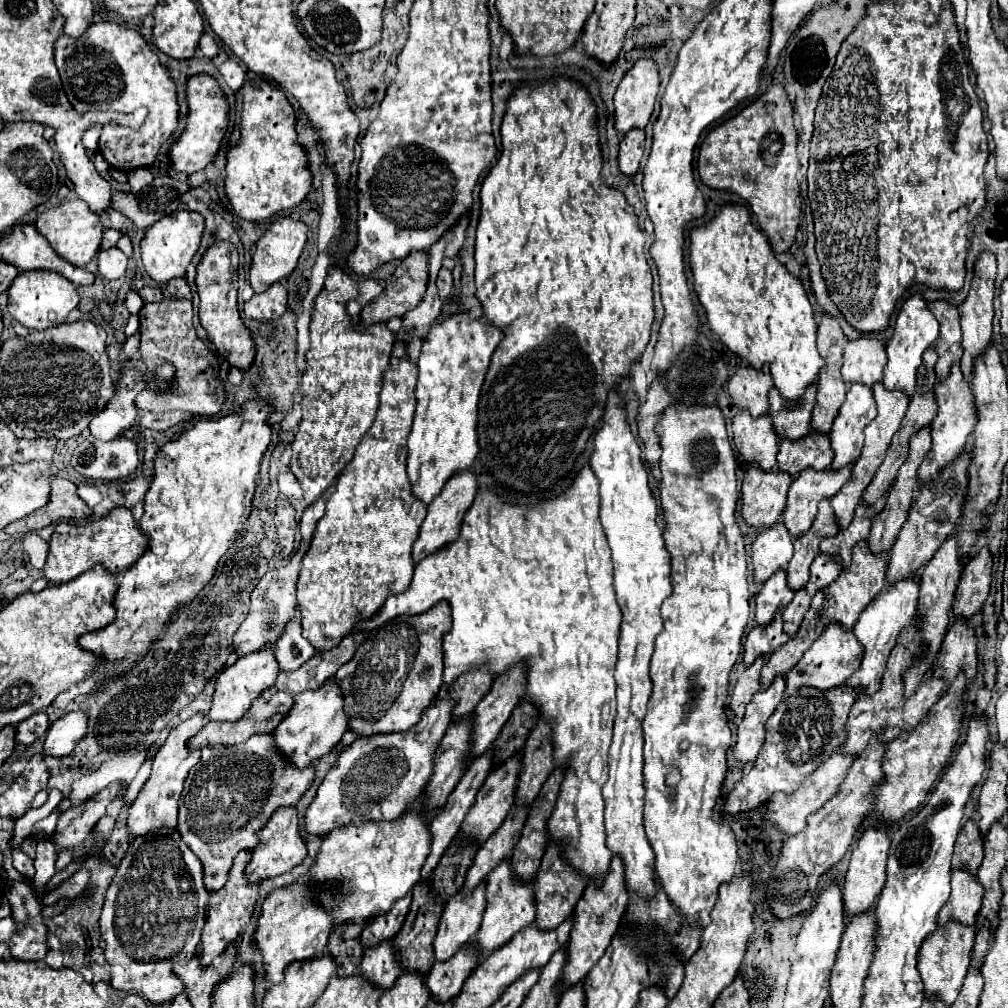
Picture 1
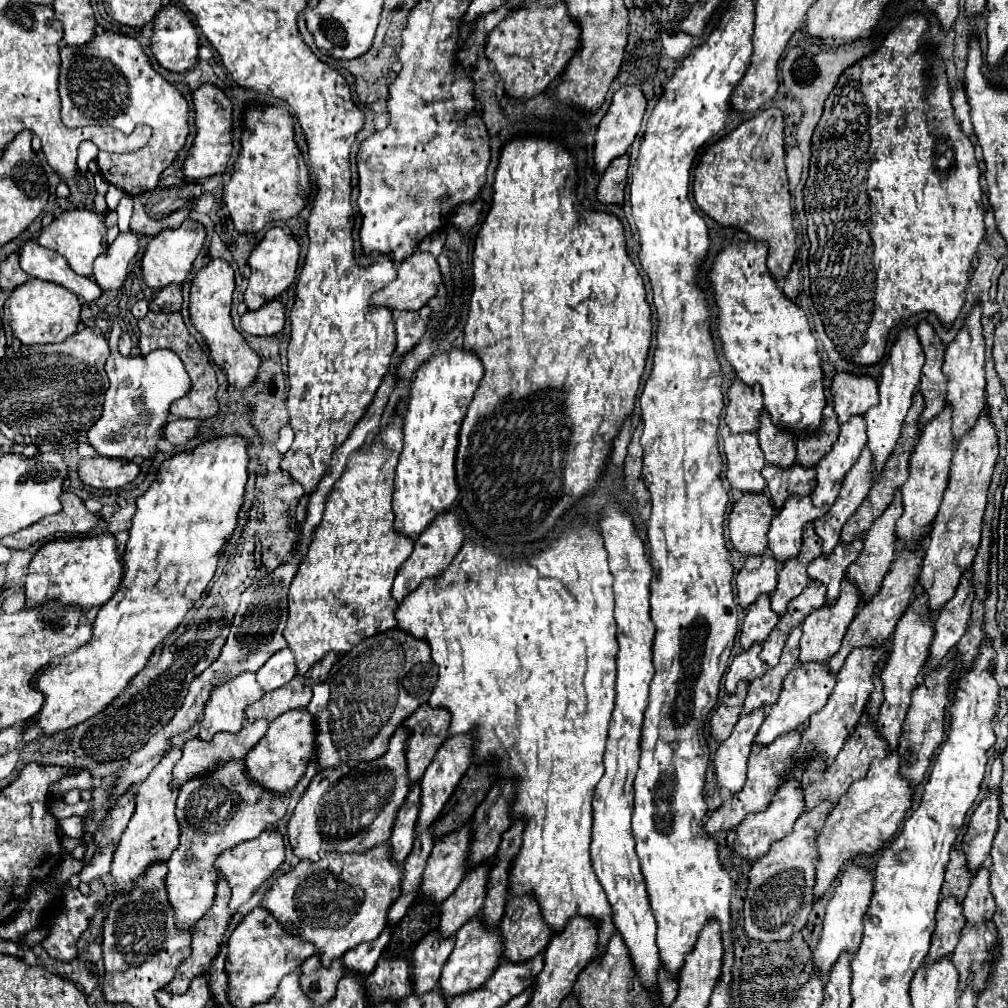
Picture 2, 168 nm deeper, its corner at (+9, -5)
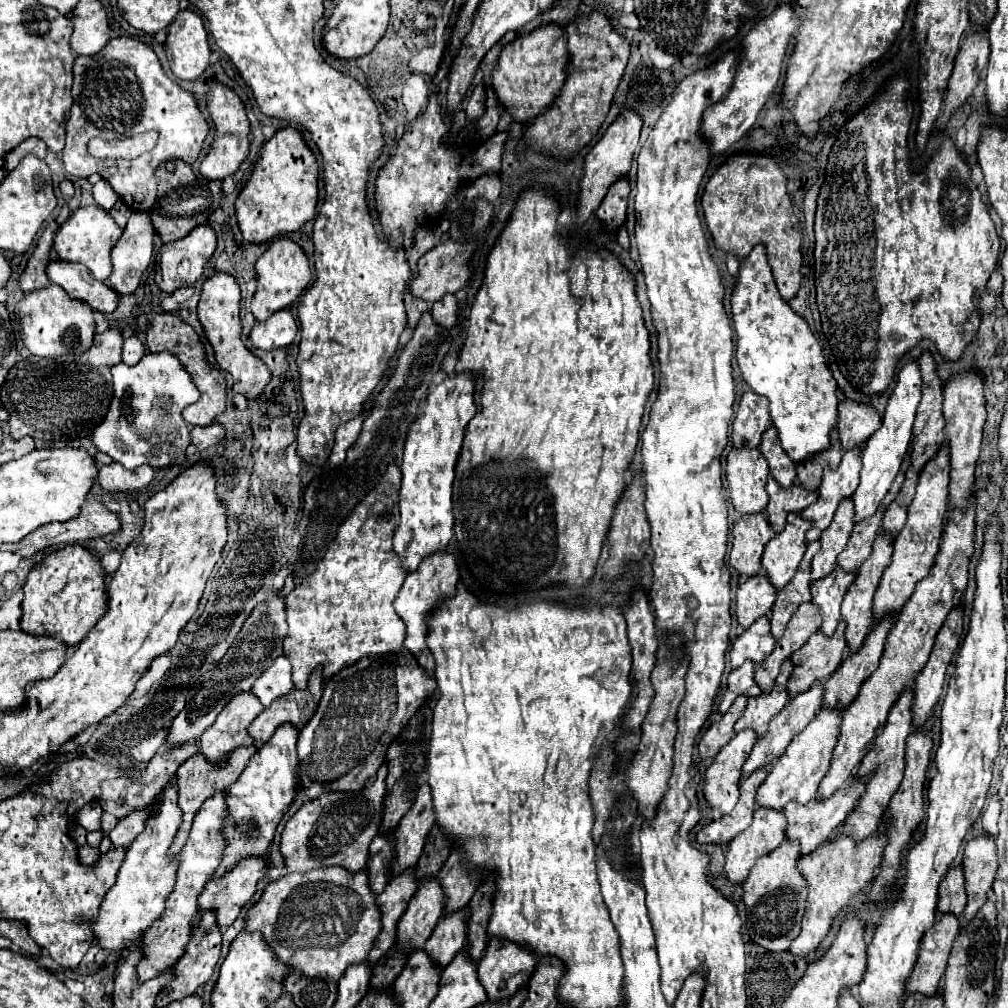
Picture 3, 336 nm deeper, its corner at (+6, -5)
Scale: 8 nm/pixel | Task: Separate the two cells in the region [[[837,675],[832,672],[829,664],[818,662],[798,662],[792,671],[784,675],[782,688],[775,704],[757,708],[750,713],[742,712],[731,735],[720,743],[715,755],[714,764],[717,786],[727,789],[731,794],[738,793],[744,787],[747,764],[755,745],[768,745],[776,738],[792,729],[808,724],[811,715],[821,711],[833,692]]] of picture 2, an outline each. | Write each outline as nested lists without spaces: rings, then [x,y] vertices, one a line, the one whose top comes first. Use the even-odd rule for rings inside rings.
[[[814,661],[798,662],[798,665],[792,671],[788,671],[784,675],[778,700],[775,704],[764,708],[765,719],[759,732],[757,732],[755,745],[768,745],[768,743],[773,743],[780,735],[808,724],[811,715],[821,711],[821,708],[827,703],[836,681],[837,675],[831,671],[829,664]]]
[[[762,706],[750,713],[742,712],[731,735],[720,743],[712,761],[719,789],[735,794],[744,787],[748,759],[765,719],[764,708]]]

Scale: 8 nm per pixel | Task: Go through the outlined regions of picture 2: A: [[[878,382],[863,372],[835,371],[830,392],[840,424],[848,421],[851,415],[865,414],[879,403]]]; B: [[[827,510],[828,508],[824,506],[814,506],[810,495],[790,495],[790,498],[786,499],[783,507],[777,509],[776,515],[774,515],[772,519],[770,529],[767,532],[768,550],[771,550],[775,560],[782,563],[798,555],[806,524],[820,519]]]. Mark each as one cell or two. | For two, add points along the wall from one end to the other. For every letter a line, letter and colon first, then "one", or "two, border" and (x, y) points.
A: one
B: one

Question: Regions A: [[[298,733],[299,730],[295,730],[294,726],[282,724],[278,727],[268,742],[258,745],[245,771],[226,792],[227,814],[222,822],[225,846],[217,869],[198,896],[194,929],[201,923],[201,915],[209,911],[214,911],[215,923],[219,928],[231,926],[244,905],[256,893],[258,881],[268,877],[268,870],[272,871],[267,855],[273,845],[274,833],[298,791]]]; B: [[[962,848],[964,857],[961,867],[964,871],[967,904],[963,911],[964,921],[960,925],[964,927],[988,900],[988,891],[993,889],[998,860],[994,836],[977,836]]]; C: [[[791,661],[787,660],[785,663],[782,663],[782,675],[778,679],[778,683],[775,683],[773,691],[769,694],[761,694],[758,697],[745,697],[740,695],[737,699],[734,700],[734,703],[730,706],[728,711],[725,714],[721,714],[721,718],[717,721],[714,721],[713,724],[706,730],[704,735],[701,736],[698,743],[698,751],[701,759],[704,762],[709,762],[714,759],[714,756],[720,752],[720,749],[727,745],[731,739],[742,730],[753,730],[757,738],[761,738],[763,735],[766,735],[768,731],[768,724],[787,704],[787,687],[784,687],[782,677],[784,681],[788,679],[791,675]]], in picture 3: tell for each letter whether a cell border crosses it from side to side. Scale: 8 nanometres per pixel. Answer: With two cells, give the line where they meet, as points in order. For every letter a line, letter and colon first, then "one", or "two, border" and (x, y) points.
A: two, border (266, 858), (248, 857), (238, 862), (226, 874), (209, 880)
B: one
C: two, border (747, 698), (743, 713), (733, 726), (735, 733)

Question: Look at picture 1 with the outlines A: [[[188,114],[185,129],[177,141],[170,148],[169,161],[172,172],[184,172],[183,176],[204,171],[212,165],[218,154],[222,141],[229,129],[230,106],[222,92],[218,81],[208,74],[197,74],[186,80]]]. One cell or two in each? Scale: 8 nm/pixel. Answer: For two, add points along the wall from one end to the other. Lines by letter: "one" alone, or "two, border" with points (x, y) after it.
A: one

